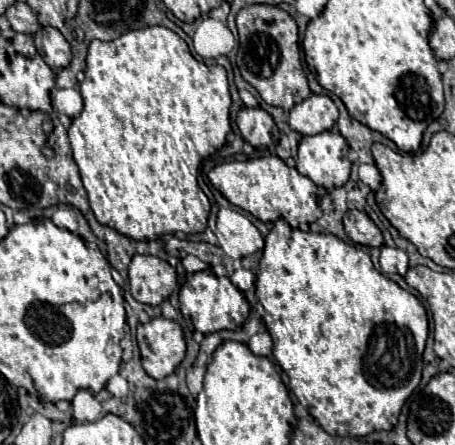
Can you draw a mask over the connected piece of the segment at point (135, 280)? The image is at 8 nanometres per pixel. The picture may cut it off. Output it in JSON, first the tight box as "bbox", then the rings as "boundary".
{"bbox":[128,254,176,306],"boundary":[[[136,254],[128,268],[130,292],[134,300],[160,306],[176,288],[176,270],[154,256]]]}

